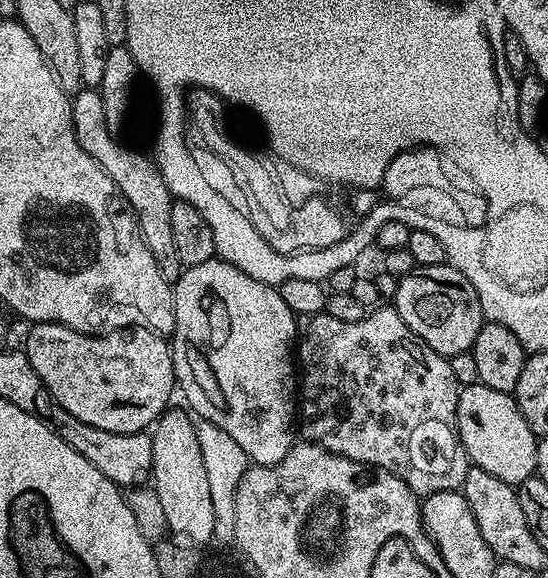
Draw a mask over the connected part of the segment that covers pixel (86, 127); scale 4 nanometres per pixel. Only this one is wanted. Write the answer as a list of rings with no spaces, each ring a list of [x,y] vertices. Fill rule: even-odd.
[[[83,89],[73,96],[72,118],[74,120],[74,136],[88,154],[97,161],[112,177],[116,190],[128,201],[138,219],[138,228],[148,245],[152,249],[152,257],[156,257],[162,276],[171,281],[177,280],[184,268],[176,257],[176,245],[172,241],[172,198],[164,177],[155,167],[153,158],[141,155],[122,143],[117,143],[115,132],[106,120],[106,110],[101,94],[94,89]]]

